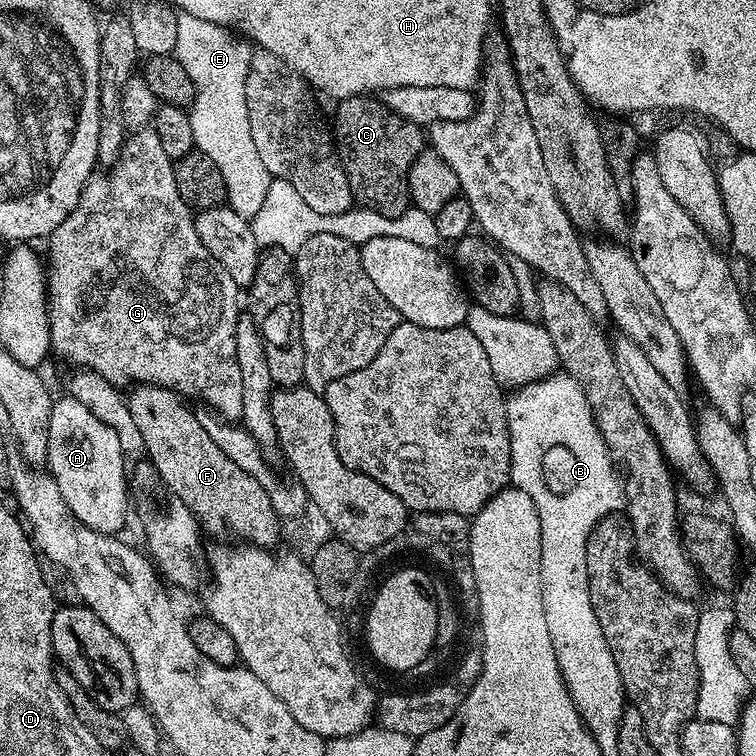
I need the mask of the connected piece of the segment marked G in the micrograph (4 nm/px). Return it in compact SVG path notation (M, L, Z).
M151 127L141 128L133 131L127 137L120 151L120 157L111 169L109 176L100 176L94 174L86 182L86 186L82 190L82 194L78 198L76 208L70 210L68 217L53 230L51 236L47 237L48 256L46 252L46 260L52 265L46 268L46 283L48 286L48 325L50 326L50 342L52 343L51 351L56 352L68 364L77 364L75 367L80 370L97 372L102 374L102 378L106 378L106 382L110 382L114 386L127 386L138 384L159 384L162 388L170 388L173 392L179 392L185 397L201 396L205 400L207 407L215 412L217 416L228 422L239 421L242 417L242 377L238 370L238 358L234 346L234 326L238 326L238 318L242 315L242 288L241 285L234 282L234 278L230 278L230 274L226 274L226 266L222 266L222 262L218 262L218 258L214 258L214 254L210 254L210 250L206 250L206 246L202 246L202 238L198 238L198 230L194 219L193 209L189 208L188 203L182 198L182 194L178 194L178 186L174 182L174 162L166 154L166 150L162 150L162 142L158 139L158 134L152 131Z

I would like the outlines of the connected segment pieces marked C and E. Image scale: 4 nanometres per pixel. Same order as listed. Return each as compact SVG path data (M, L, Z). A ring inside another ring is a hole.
M368 94L351 96L335 107L336 155L344 167L353 197L382 216L401 215L410 207L408 175L418 154L425 151L425 129L388 109L380 98Z
M189 12L178 15L178 42L174 55L182 66L186 66L190 82L194 82L196 97L188 117L190 126L194 126L196 148L222 170L222 182L228 191L227 207L247 221L251 221L266 202L270 181L262 158L258 158L254 138L250 138L250 118L246 114L246 74L250 70L253 51L253 45L247 39L223 24L194 18Z

